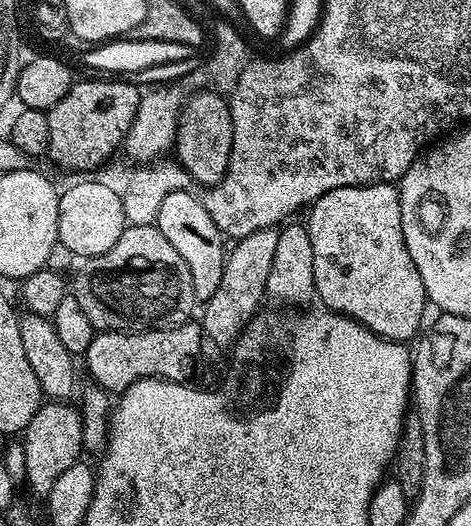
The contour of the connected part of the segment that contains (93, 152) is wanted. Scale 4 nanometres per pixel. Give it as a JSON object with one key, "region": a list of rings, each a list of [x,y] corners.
{"region":[[[99,79],[103,81],[79,81],[52,109],[46,110],[49,119],[49,151],[47,157],[63,169],[95,169],[107,161],[122,146],[139,106],[140,90],[135,90],[127,79]]]}

